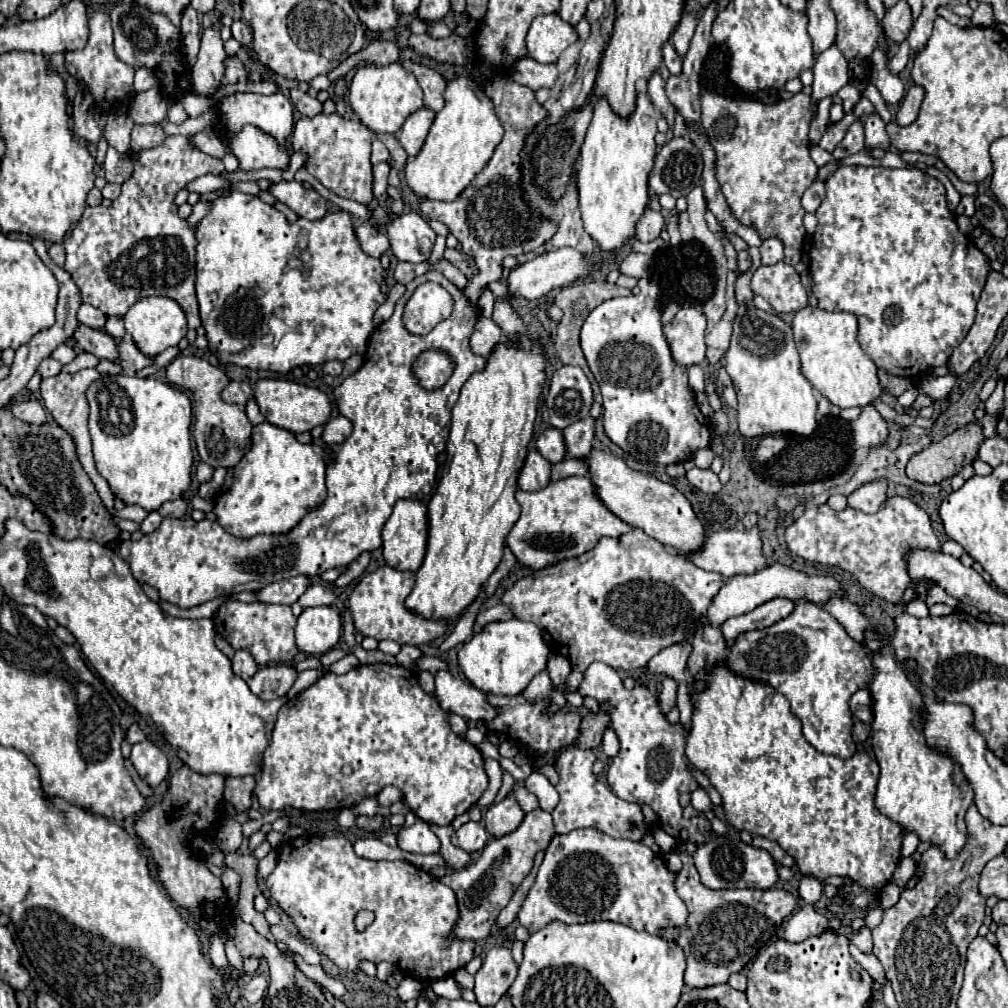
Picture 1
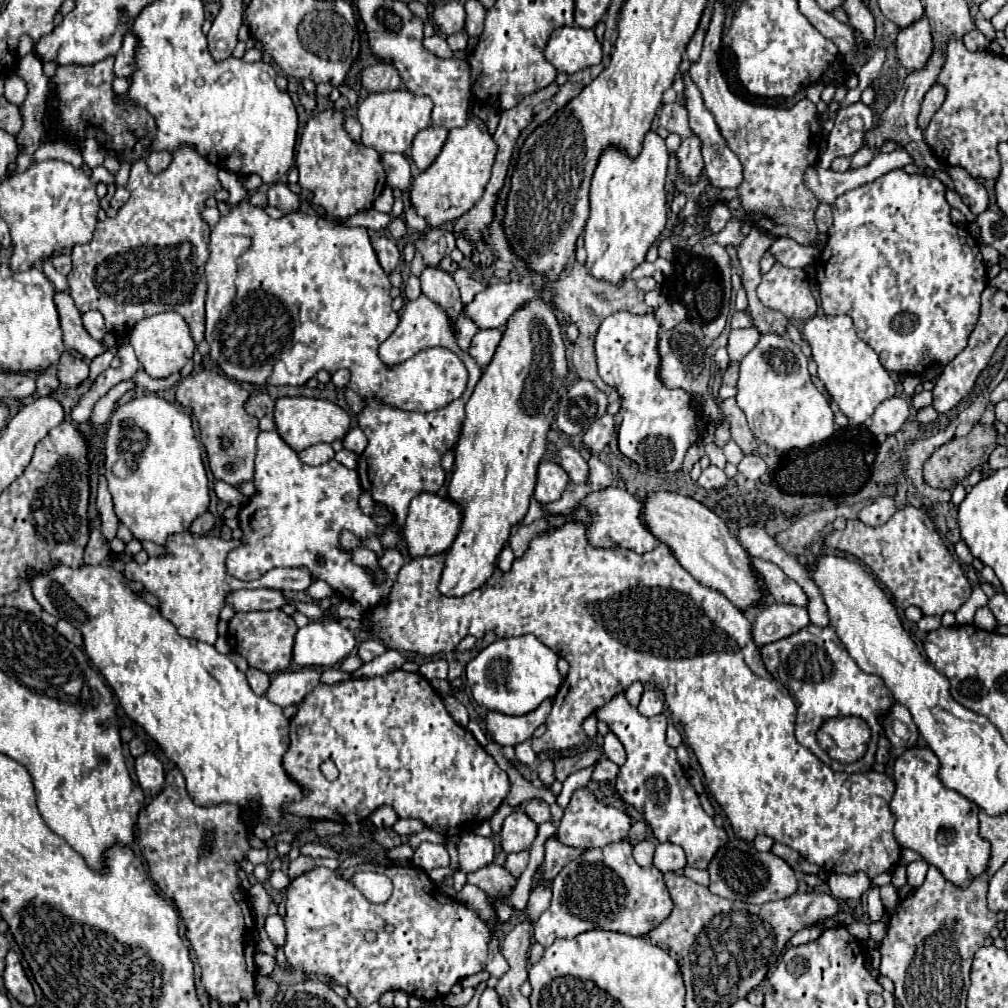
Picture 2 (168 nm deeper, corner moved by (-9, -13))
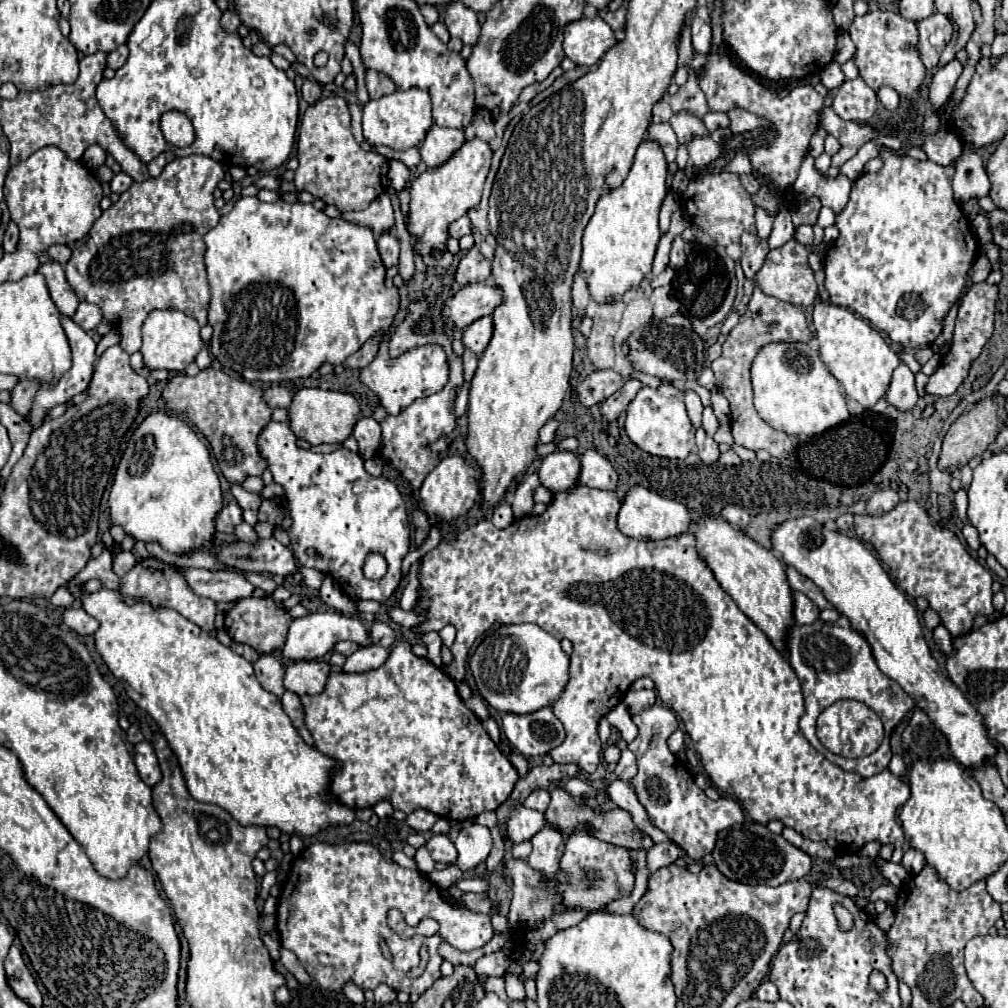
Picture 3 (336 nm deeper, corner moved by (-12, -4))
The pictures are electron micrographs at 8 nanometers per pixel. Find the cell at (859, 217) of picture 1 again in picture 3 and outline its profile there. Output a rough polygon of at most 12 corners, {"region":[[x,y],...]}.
{"region":[[895,157],[835,217],[825,289],[931,345],[979,241],[947,169]]}

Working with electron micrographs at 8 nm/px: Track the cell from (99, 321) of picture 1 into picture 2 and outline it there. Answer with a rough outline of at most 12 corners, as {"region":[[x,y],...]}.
{"region":[[100,312],[82,314],[82,324],[94,340],[104,338]]}

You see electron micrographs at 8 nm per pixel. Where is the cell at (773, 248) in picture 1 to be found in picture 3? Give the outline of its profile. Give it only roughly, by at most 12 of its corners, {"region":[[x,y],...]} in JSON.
{"region":[[811,225],[795,227],[795,241],[809,247],[813,241]]}

